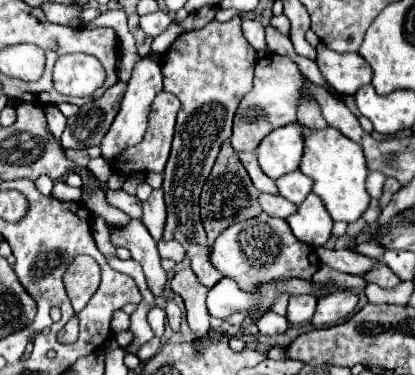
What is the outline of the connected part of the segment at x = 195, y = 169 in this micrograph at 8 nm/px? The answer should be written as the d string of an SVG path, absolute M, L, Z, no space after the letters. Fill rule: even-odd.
M241 17L227 23L211 21L203 29L183 33L161 57L163 81L169 93L175 93L183 105L177 117L175 137L169 161L163 171L163 191L167 205L165 241L179 241L191 261L191 269L199 281L211 289L223 275L211 265L211 245L199 217L201 189L213 169L217 153L225 139L231 137L231 123L239 101L253 87L255 49L241 31Z

